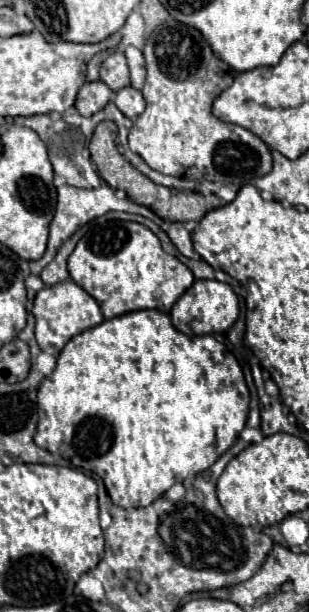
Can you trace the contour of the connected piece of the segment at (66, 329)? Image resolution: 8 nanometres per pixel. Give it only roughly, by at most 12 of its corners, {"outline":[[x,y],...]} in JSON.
{"outline":[[75,281],[35,295],[35,337],[59,355],[77,333],[103,321]]}

